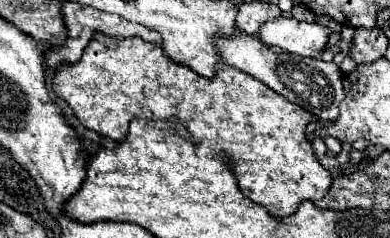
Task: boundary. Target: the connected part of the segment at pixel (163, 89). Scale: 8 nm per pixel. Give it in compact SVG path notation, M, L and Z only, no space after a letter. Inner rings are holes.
M96 33L96 37L86 45L82 59L76 65L64 65L52 87L56 95L60 95L76 113L76 117L88 129L110 137L114 141L124 141L128 133L128 125L132 119L170 119L178 117L186 129L190 129L196 141L210 139L216 141L234 161L234 175L238 179L240 191L258 205L264 205L274 217L288 217L296 213L302 201L318 201L332 185L332 175L318 163L318 157L312 151L312 145L306 141L306 125L314 121L314 117L302 107L290 103L282 95L270 91L270 87L262 85L258 79L234 69L226 63L218 63L216 77L204 79L202 75L186 69L186 65L174 65L170 57L162 53L160 45L146 43L138 37L118 39Z

